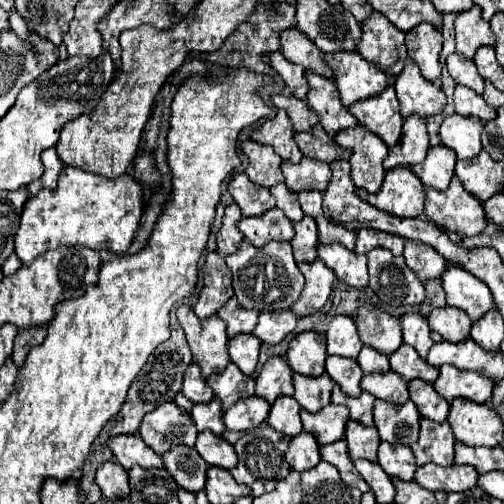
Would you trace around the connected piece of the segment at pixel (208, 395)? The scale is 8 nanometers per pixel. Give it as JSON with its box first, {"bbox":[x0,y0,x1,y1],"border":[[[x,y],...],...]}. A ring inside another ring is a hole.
{"bbox":[181,362,213,402],"border":[[[193,362],[187,370],[185,370],[185,380],[183,380],[183,388],[181,394],[185,398],[189,398],[191,402],[211,402],[213,398],[213,390],[207,386],[205,378],[201,376],[199,364]]]}

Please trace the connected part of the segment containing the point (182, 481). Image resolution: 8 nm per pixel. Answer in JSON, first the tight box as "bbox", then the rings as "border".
{"bbox":[161,446,207,492],"border":[[[173,446],[167,450],[167,454],[161,456],[165,470],[171,472],[173,480],[189,490],[189,492],[199,492],[205,486],[205,474],[207,474],[207,462],[199,458],[199,452],[189,446]]]}

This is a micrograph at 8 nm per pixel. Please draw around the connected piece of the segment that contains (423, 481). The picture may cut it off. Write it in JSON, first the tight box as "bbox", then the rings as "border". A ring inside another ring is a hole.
{"bbox":[415,464,477,492],"border":[[[425,464],[417,468],[415,482],[427,490],[445,490],[445,492],[465,492],[477,484],[477,470],[471,466],[439,466]]]}

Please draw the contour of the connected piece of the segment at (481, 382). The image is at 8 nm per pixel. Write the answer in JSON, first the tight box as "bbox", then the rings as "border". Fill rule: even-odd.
{"bbox":[433,366,493,404],"border":[[[441,366],[439,378],[433,382],[433,386],[445,400],[467,398],[479,404],[487,402],[493,392],[493,382],[489,378],[473,372],[461,372],[455,366]]]}

